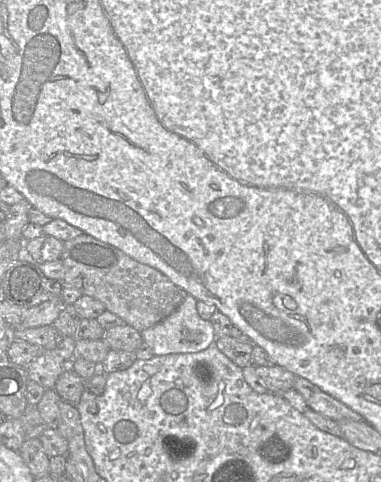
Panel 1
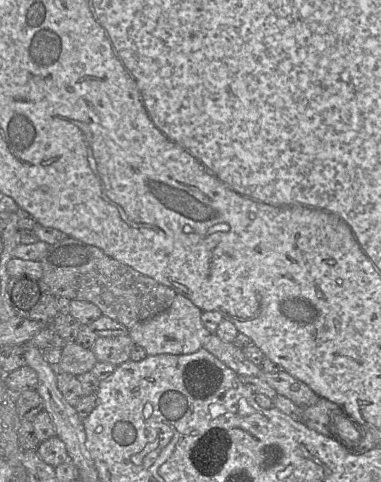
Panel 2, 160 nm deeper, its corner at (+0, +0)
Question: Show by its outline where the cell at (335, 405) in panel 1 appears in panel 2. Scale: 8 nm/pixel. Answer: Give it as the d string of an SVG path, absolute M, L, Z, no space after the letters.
M262 371L260 378L272 386L278 394L284 395L301 407L313 406L319 401L319 395L307 384L293 377L286 371Z

